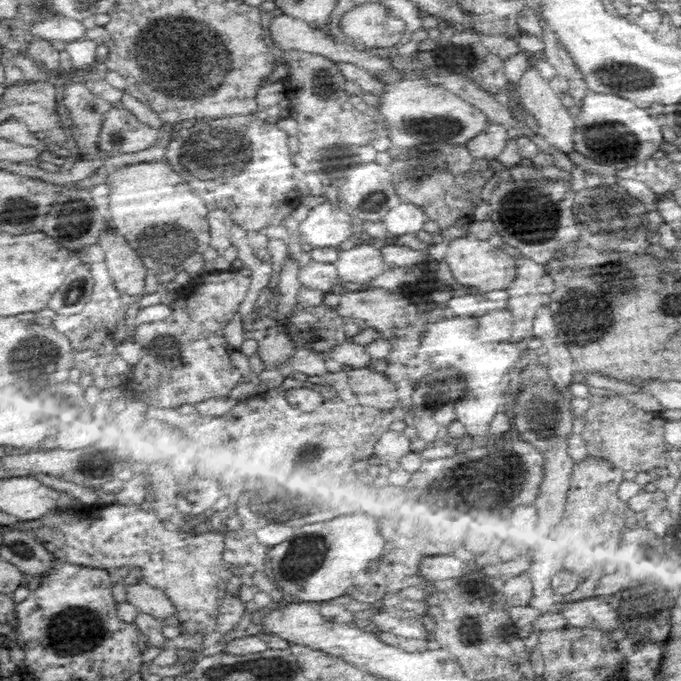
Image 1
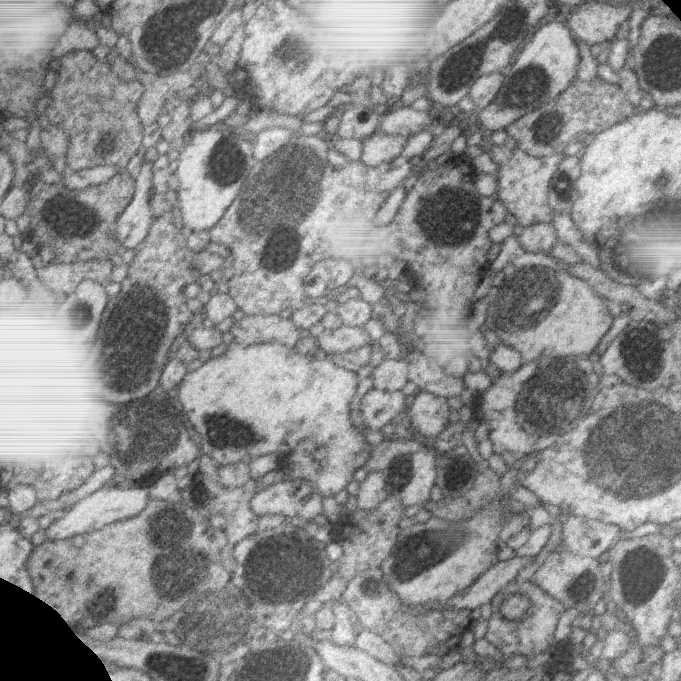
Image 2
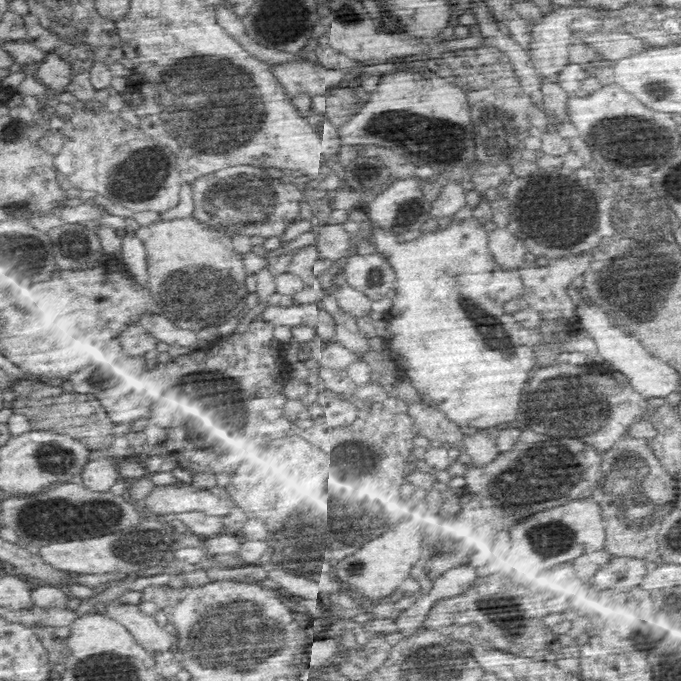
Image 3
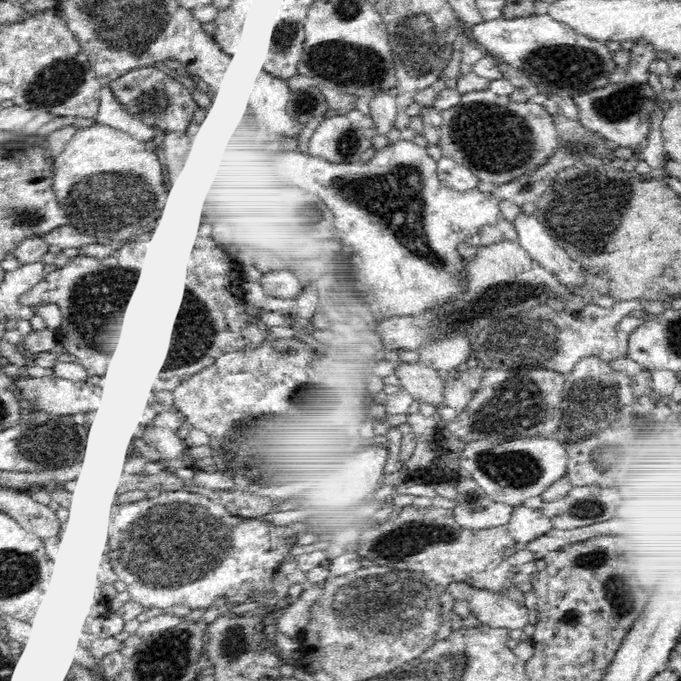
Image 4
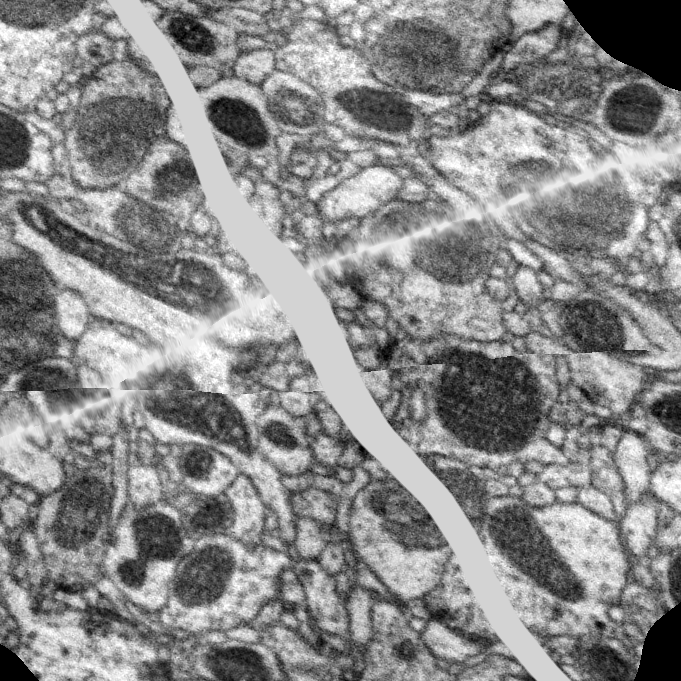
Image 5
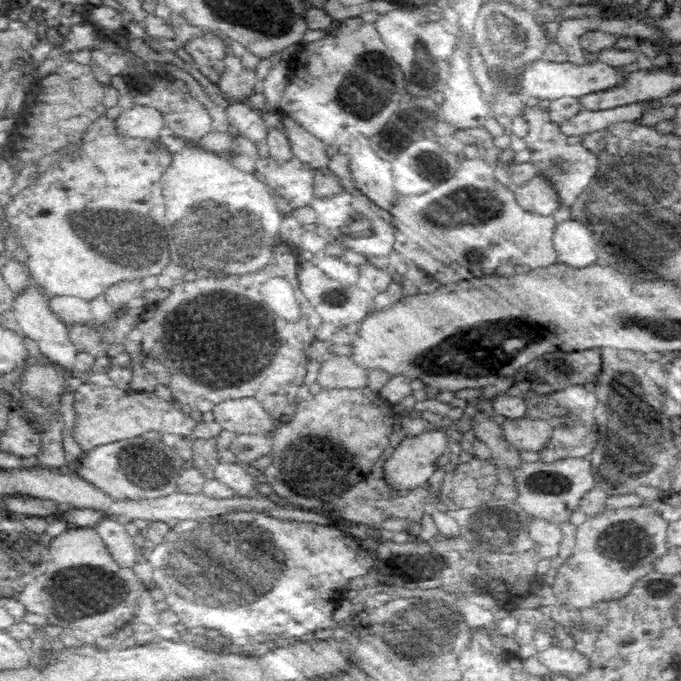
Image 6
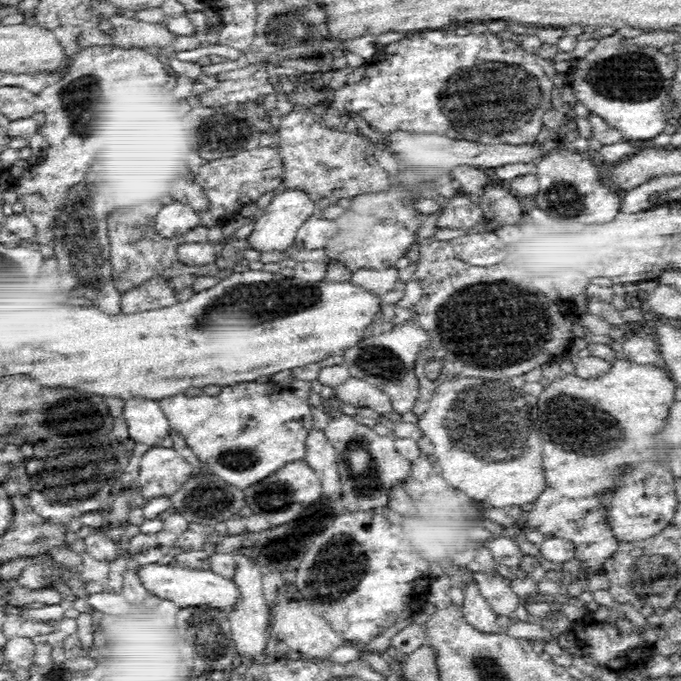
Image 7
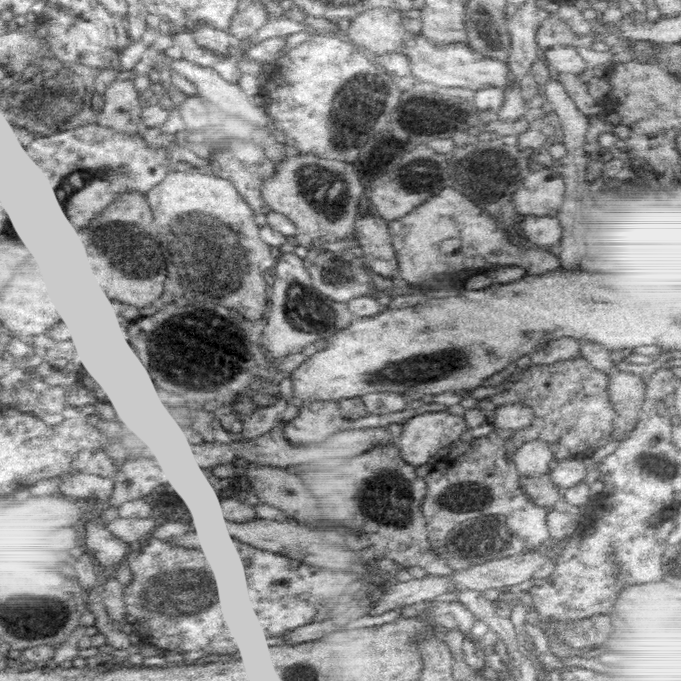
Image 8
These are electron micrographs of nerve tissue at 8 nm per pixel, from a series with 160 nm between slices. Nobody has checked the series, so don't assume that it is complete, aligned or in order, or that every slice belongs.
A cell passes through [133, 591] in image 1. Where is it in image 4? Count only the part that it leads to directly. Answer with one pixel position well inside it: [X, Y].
[40, 519]

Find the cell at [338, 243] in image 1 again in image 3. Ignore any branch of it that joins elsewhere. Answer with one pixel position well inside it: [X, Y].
[335, 242]

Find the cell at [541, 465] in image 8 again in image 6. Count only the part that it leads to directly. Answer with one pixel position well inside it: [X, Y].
[527, 435]

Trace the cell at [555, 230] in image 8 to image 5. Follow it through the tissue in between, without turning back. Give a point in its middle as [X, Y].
[72, 312]

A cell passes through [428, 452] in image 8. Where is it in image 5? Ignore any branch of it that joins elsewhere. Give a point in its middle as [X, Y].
[372, 186]

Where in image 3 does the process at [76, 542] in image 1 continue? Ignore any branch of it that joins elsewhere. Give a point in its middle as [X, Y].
[234, 638]

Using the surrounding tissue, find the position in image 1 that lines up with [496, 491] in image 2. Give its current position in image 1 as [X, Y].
[318, 123]

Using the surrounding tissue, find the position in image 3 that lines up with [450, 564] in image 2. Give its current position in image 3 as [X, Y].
[425, 114]

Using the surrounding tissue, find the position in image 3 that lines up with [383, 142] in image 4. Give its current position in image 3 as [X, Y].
[448, 208]

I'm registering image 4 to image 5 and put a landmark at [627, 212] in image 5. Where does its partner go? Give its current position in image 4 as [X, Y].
[127, 564]

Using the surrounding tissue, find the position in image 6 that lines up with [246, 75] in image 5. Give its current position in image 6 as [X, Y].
[554, 535]

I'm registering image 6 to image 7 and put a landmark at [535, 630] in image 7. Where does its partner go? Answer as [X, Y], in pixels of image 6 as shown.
[172, 33]

